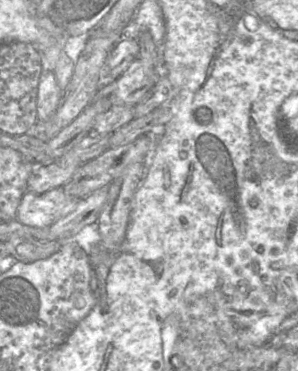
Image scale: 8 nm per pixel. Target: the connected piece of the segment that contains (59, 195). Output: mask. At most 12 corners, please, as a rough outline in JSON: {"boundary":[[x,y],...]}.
{"boundary":[[62,188],[26,192],[16,219],[48,229],[74,211],[79,201]]}

